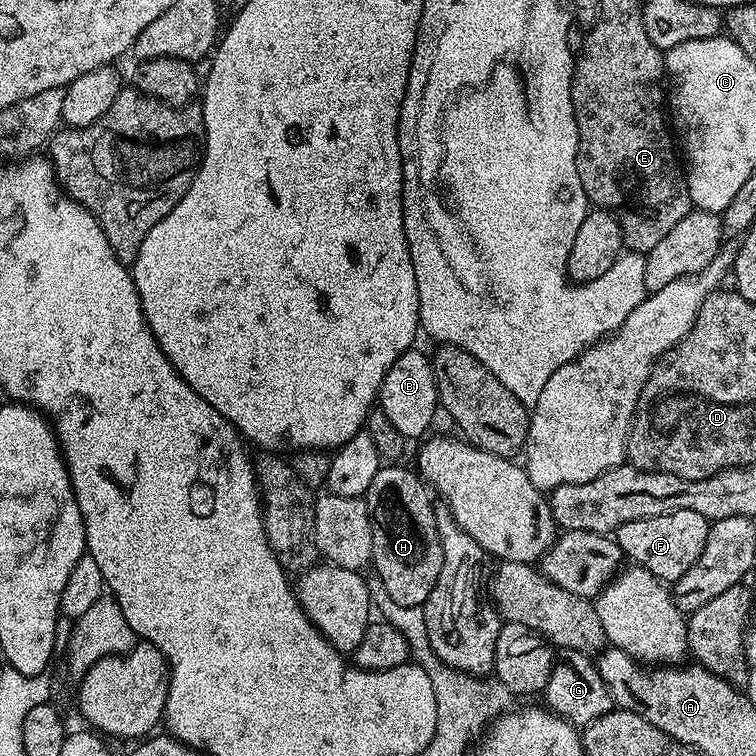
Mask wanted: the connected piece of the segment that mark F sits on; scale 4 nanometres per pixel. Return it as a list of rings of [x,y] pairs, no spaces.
[[[674,510],[645,520],[626,522],[614,533],[616,545],[633,565],[644,568],[663,582],[675,582],[698,562],[708,541],[709,520],[694,510]]]

